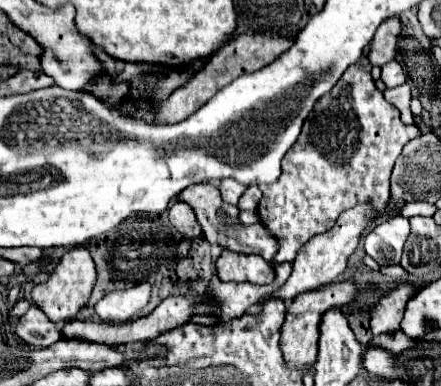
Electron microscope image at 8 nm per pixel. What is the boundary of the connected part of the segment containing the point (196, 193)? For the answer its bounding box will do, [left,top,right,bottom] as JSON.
[179,183,279,261]

